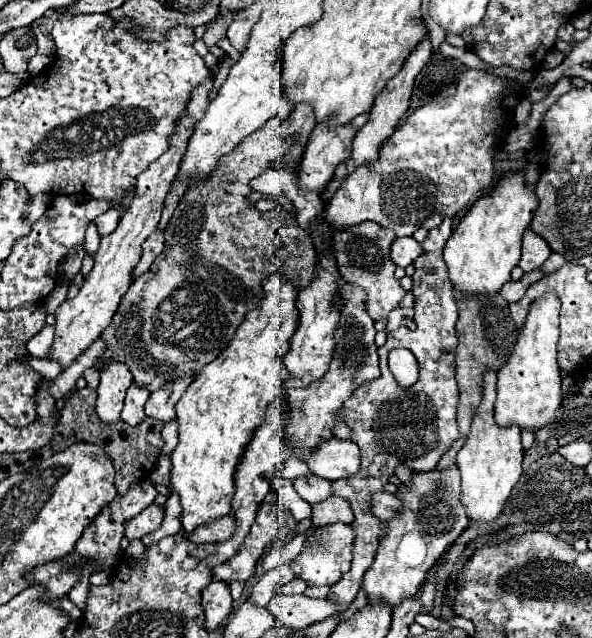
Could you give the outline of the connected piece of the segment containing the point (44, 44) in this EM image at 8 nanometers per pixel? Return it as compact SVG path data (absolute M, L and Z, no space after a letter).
M35 22L33 24L32 30L37 38L37 52L45 55L54 55L56 47L53 41L50 38L46 37L40 29L37 29L39 24Z

